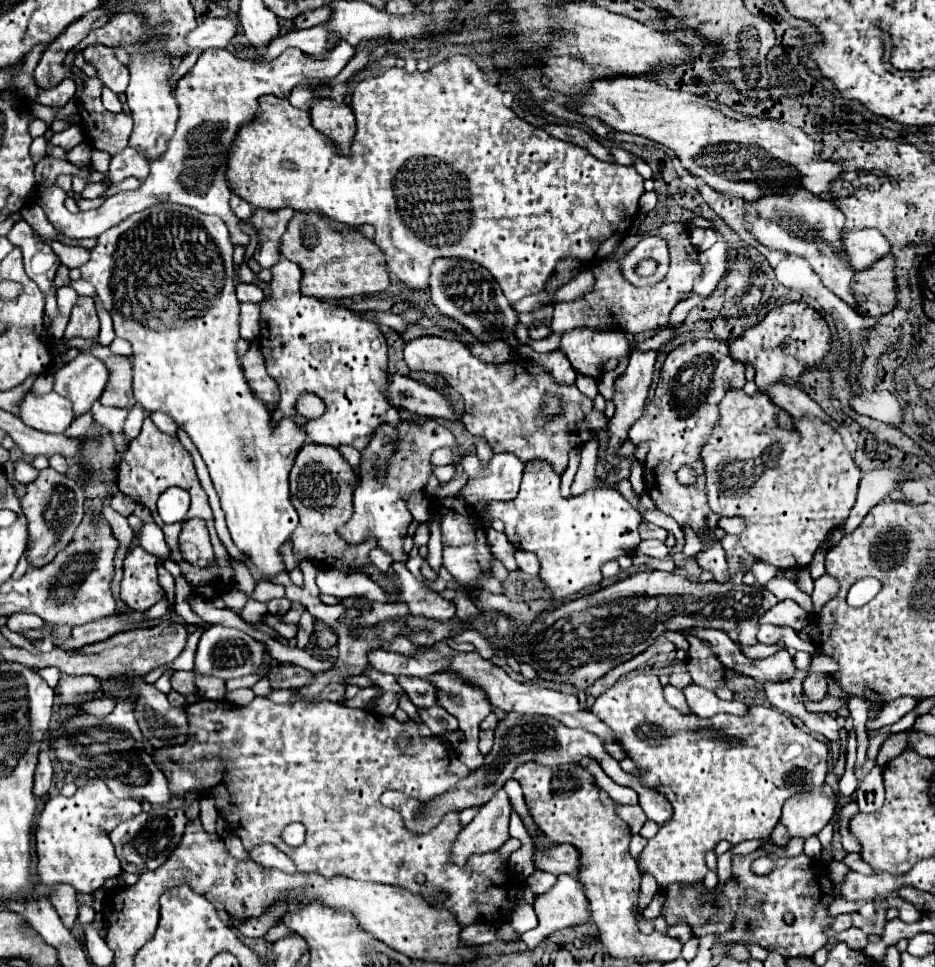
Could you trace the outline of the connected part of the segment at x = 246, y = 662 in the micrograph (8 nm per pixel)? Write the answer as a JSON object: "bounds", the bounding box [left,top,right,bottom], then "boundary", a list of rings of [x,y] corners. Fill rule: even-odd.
{"bounds":[171,624,265,696],"boundary":[[[213,624],[211,628],[207,628],[199,640],[197,646],[197,654],[195,654],[195,668],[189,672],[175,672],[171,676],[171,686],[173,690],[177,690],[183,696],[189,694],[197,694],[195,688],[195,676],[215,676],[221,680],[231,680],[231,678],[241,678],[247,674],[257,672],[257,668],[263,662],[263,654],[265,654],[265,644],[251,638],[249,634],[237,630],[237,628],[225,628],[219,624]]]}

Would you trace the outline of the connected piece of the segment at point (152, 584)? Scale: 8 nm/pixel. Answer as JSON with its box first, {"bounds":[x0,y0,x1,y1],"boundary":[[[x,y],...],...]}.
{"bounds":[121,548,165,612],"boundary":[[[133,548],[123,562],[121,600],[131,608],[145,612],[165,596],[157,582],[157,558],[143,550]]]}

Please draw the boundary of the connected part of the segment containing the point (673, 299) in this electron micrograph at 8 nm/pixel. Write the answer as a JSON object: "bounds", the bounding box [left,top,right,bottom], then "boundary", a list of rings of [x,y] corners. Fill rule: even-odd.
{"bounds":[551,222,701,335],"boundary":[[[669,222],[669,224],[663,224],[661,228],[651,230],[649,234],[626,236],[619,243],[615,258],[598,262],[592,268],[592,272],[595,274],[595,286],[591,292],[585,295],[585,298],[577,300],[577,304],[575,304],[577,310],[565,312],[565,310],[569,310],[567,302],[555,304],[553,314],[563,314],[563,316],[553,316],[553,322],[551,322],[553,332],[561,334],[561,332],[567,332],[573,328],[605,328],[605,330],[621,330],[625,334],[634,335],[639,332],[647,332],[647,330],[665,328],[669,324],[669,316],[671,316],[671,310],[675,308],[675,304],[693,290],[693,282],[697,280],[697,276],[701,276],[701,264],[699,264],[699,252],[689,242],[689,232],[685,230],[685,226],[681,226],[681,222],[677,222],[677,224]],[[649,235],[660,236],[669,244],[671,268],[669,268],[667,276],[661,280],[661,284],[651,286],[651,288],[635,288],[629,282],[625,282],[620,265],[616,261],[623,258],[639,241]]]}

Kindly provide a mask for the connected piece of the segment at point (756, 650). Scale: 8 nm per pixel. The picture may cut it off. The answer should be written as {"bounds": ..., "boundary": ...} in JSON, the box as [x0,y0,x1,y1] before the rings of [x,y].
{"bounds":[741,642,783,658],"boundary":[[[757,642],[757,644],[753,644],[753,646],[741,646],[743,650],[745,650],[745,654],[749,654],[751,658],[767,658],[767,656],[771,656],[771,654],[777,654],[783,646],[779,646],[779,644],[763,644],[763,642]]]}

